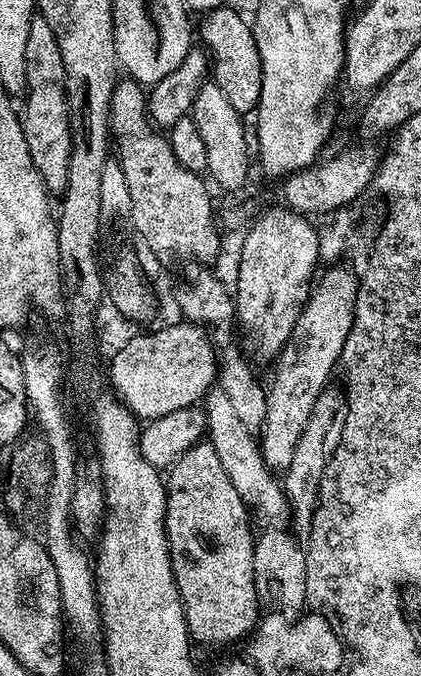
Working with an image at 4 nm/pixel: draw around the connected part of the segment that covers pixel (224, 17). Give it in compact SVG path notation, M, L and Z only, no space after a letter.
M221 6L203 13L200 36L203 47L210 57L210 76L226 94L230 106L241 114L255 113L260 106L262 90L262 62L258 58L258 46L254 42L252 25L243 20L232 8Z

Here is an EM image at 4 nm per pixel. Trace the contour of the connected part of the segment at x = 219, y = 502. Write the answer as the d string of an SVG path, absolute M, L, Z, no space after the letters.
M201 442L195 444L193 448L187 448L181 456L177 456L172 467L166 472L166 510L164 511L164 528L168 532L168 553L172 556L172 577L176 580L176 589L180 595L180 601L184 607L184 617L188 623L188 635L193 641L196 640L200 644L209 644L212 648L224 648L227 644L236 644L240 639L251 637L256 631L258 621L261 619L260 612L261 601L256 593L255 574L254 574L254 531L248 525L248 513L250 508L244 503L243 498L238 494L238 490L234 488L230 482L229 475L222 468L221 459L214 446L209 442Z

